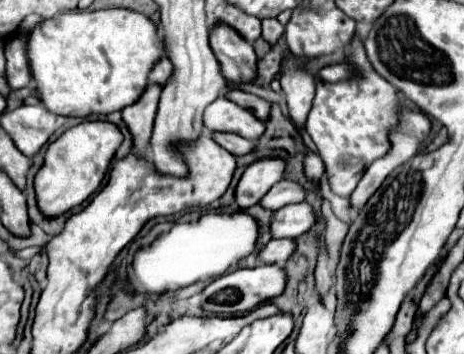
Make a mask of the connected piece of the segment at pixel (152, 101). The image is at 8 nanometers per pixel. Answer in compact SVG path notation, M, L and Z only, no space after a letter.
M150 83L144 91L144 95L138 99L138 103L132 103L130 107L122 109L122 117L134 137L136 153L146 155L146 145L152 135L152 125L158 109L158 99L160 99L162 85Z

